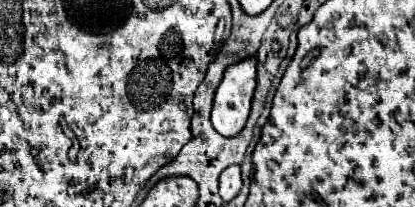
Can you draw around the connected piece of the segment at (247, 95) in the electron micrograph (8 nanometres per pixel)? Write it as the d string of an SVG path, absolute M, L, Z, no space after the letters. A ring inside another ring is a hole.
M246 57L226 69L214 95L212 125L224 137L238 135L248 119L256 89L256 57Z

